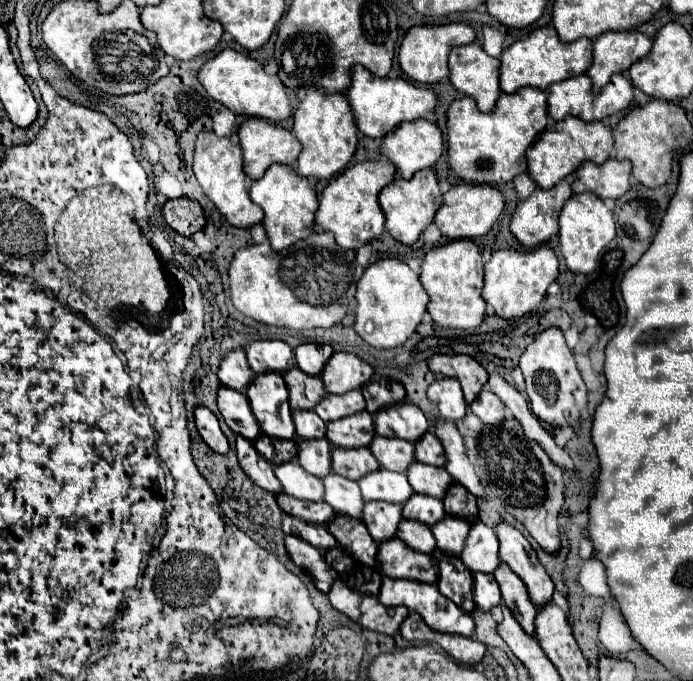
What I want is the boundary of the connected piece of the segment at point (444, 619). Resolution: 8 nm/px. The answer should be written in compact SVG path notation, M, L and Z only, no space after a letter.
M384 576L378 600L384 606L406 606L408 610L416 610L432 630L440 630L440 632L448 632L448 634L464 634L464 636L470 636L474 630L472 616L468 612L460 610L452 600L444 598L438 592L436 584L420 584L416 580L392 580L392 578Z

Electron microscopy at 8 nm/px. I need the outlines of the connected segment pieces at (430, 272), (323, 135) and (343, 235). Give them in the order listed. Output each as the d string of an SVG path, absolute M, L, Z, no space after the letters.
M454 240L426 252L420 282L430 296L428 312L444 328L476 328L484 320L486 302L482 298L482 254L474 240Z
M308 90L306 98L294 112L294 134L302 142L302 152L296 162L296 172L302 176L316 176L326 180L346 168L356 152L358 128L346 94L324 94L322 90Z
M364 160L346 168L340 176L332 178L320 198L316 224L332 232L336 244L342 248L358 248L384 232L384 214L378 204L378 192L396 176L396 166L390 160Z

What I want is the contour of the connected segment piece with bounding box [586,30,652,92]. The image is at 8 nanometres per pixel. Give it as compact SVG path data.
M638 30L606 32L594 40L594 62L586 72L594 82L594 92L600 92L614 74L624 74L628 68L650 52L652 40Z

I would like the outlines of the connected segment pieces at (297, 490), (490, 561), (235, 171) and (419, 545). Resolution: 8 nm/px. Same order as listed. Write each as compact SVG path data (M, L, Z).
M290 460L284 464L274 466L274 474L282 484L282 490L294 498L300 500L312 500L312 502L320 502L324 498L324 486L322 480L308 474L298 460Z
M476 520L466 536L460 558L464 558L462 562L470 572L494 572L494 568L500 566L496 532L484 522Z
M202 132L196 140L194 152L194 174L204 194L218 206L218 210L226 216L230 224L236 228L250 228L262 222L264 212L258 204L254 204L248 196L250 178L242 170L242 148L240 144L232 144L228 138L218 138L214 132Z
M402 518L402 522L398 524L396 536L400 540L404 540L410 548L426 552L426 554L430 554L436 548L436 540L432 536L432 530L428 528L428 524L420 524L418 520Z

